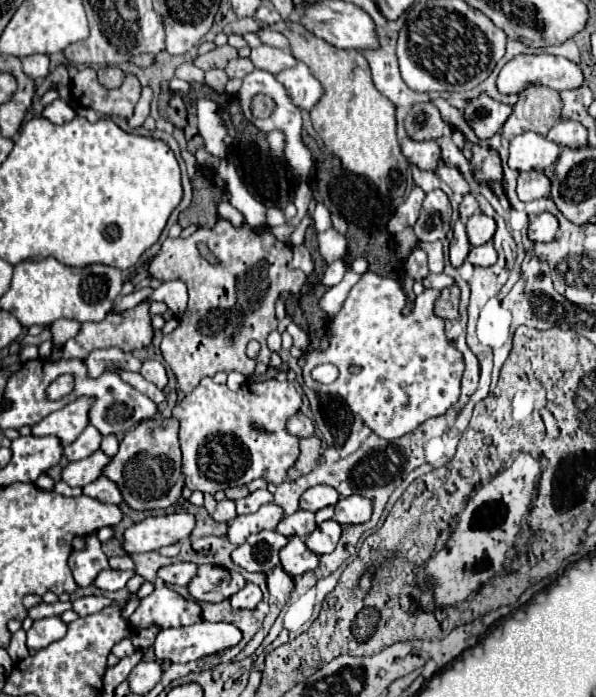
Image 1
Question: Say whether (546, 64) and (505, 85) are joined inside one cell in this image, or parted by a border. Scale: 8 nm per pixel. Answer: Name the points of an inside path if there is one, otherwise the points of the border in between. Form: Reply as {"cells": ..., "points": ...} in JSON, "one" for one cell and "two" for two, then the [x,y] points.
{"cells":"one","points":[[546,68]]}

